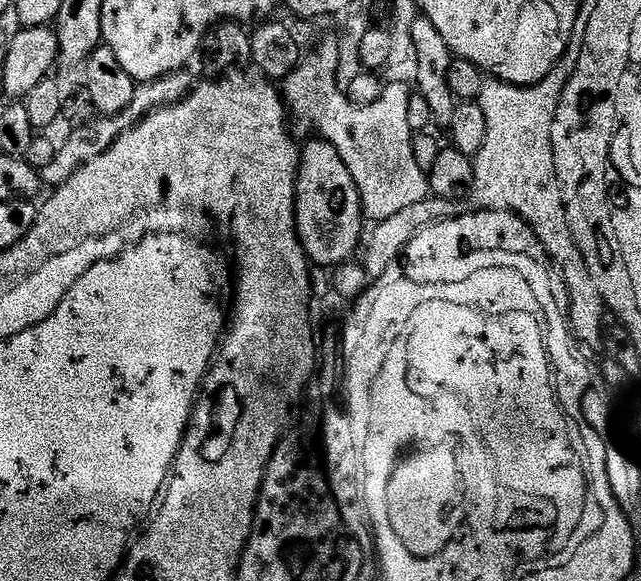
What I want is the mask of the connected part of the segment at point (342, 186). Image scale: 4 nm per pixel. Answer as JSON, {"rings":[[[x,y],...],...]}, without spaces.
{"rings":[[[315,139],[303,145],[296,173],[296,233],[309,261],[332,270],[357,255],[365,235],[366,217],[360,207],[358,186],[350,170],[346,170],[346,162],[327,140]]]}

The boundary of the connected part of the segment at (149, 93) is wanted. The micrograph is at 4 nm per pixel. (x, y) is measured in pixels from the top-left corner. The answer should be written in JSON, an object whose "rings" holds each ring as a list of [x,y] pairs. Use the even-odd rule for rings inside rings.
{"rings":[[[179,68],[177,72],[171,72],[157,80],[137,83],[133,100],[120,113],[115,116],[101,115],[91,123],[81,123],[74,127],[76,129],[69,134],[68,141],[53,154],[52,161],[45,168],[43,166],[43,183],[48,186],[65,184],[78,169],[86,166],[86,162],[98,158],[98,154],[106,154],[106,150],[110,150],[110,146],[114,146],[114,142],[118,142],[132,127],[143,122],[149,114],[160,108],[166,108],[170,104],[176,104],[180,100],[185,100],[192,93],[194,87],[194,79],[192,80],[190,73],[188,68]]]}

